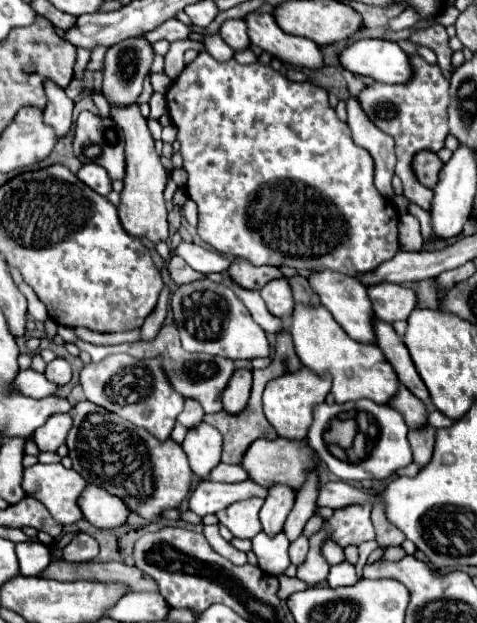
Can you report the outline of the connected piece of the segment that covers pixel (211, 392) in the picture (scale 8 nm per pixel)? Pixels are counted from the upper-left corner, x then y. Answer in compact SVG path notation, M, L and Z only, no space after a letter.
M66 326L58 327L57 332L66 343L74 343L80 346L80 350L88 352L92 362L100 362L102 358L116 354L116 352L124 352L124 354L132 354L134 358L162 358L162 368L172 384L172 388L182 394L184 398L192 398L196 402L202 404L206 414L214 414L222 410L222 390L226 388L232 372L234 372L234 362L228 358L220 358L220 356L210 356L210 354L192 354L186 352L180 344L180 336L176 326L162 326L162 330L158 332L156 340L152 342L132 342L132 344L118 344L118 346L94 346L78 339L74 329Z

